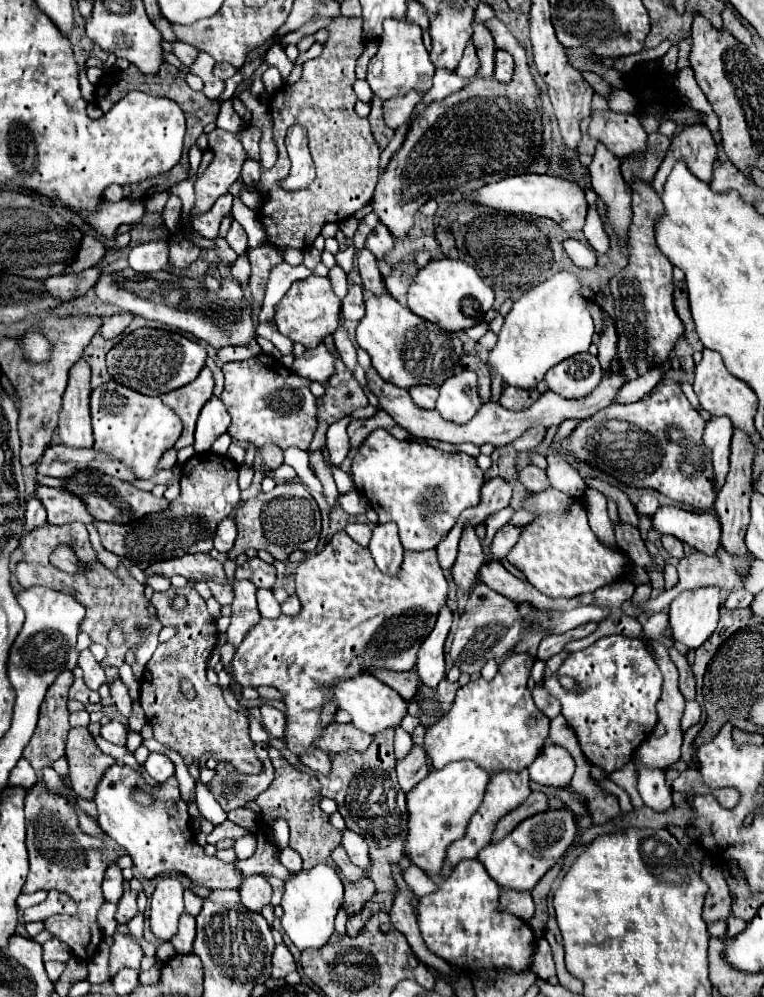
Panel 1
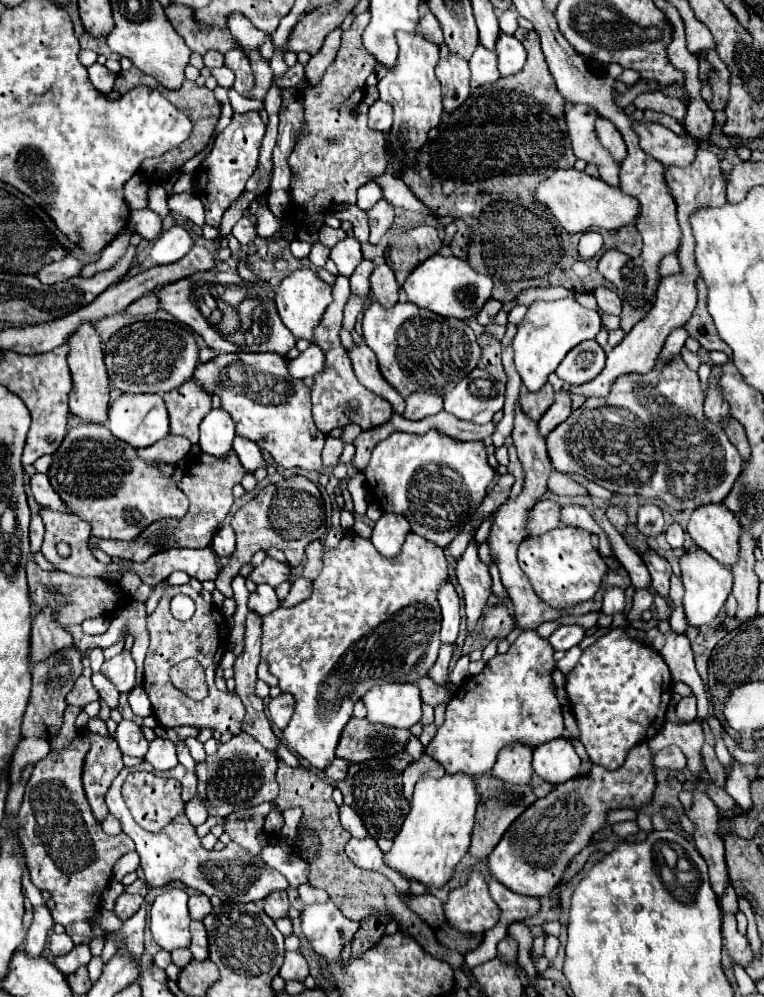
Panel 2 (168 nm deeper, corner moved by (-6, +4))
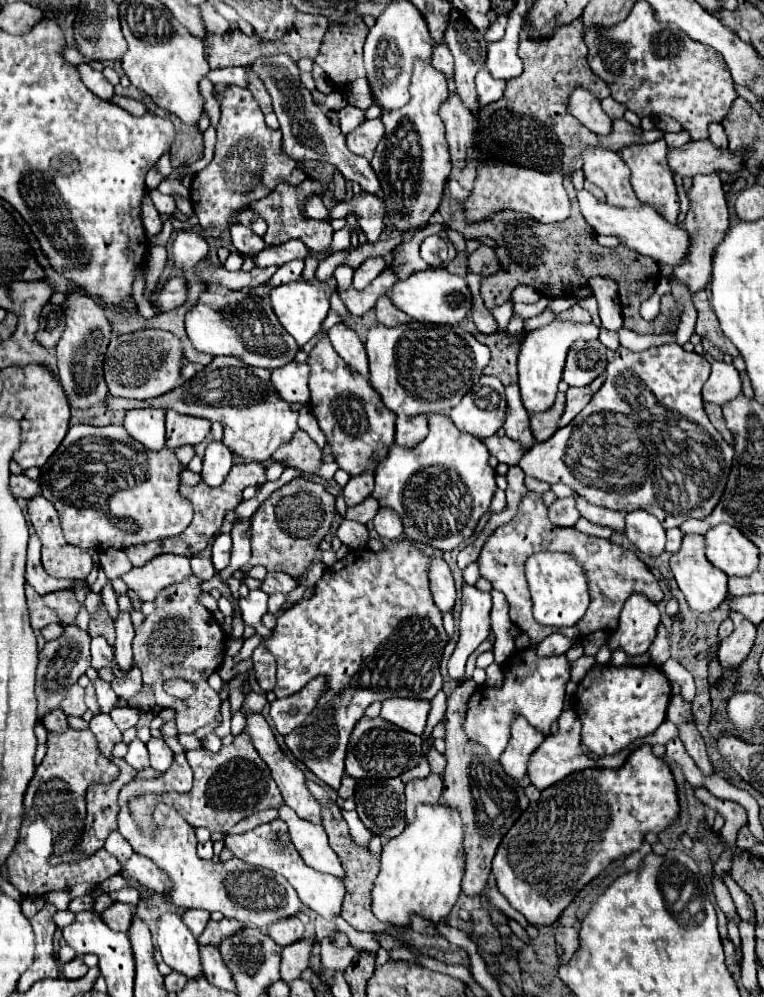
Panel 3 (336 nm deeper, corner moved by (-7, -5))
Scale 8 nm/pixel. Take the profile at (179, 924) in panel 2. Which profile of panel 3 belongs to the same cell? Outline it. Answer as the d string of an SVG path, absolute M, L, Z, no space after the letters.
M166 912L158 918L158 948L164 962L188 978L202 974L198 940L192 936L182 918L174 912Z

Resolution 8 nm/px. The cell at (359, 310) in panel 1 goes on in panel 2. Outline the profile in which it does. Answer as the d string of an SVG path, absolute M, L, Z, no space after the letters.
M363 259L357 269L351 275L351 293L353 295L361 295L361 297L369 297L369 277L375 269L375 263L369 259Z

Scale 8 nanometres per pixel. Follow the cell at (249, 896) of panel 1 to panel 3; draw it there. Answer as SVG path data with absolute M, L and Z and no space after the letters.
M284 918L284 922L274 922L272 926L268 926L268 934L280 946L288 946L300 940L302 932L304 932L304 924L298 918Z

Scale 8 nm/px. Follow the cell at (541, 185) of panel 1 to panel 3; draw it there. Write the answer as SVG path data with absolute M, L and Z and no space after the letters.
M580 190L578 192L578 202L580 202L580 210L582 216L586 220L586 224L590 228L594 228L596 234L608 234L608 236L616 236L622 244L626 244L628 248L654 258L656 262L664 262L664 264L680 264L686 256L688 250L688 234L674 224L668 224L654 208L650 206L638 206L638 208L618 208L618 206L608 206L606 202L596 200L588 190Z

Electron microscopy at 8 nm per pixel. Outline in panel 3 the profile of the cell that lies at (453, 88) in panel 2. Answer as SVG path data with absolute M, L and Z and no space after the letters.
M450 92L440 106L440 118L446 124L446 140L450 146L452 162L460 168L466 166L466 150L474 144L474 114L464 106L458 92Z

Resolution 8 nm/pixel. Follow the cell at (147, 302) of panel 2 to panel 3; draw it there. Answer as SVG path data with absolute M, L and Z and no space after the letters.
M174 276L158 290L158 298L152 302L152 306L154 310L168 312L178 308L184 300L186 300L186 280L184 276Z

